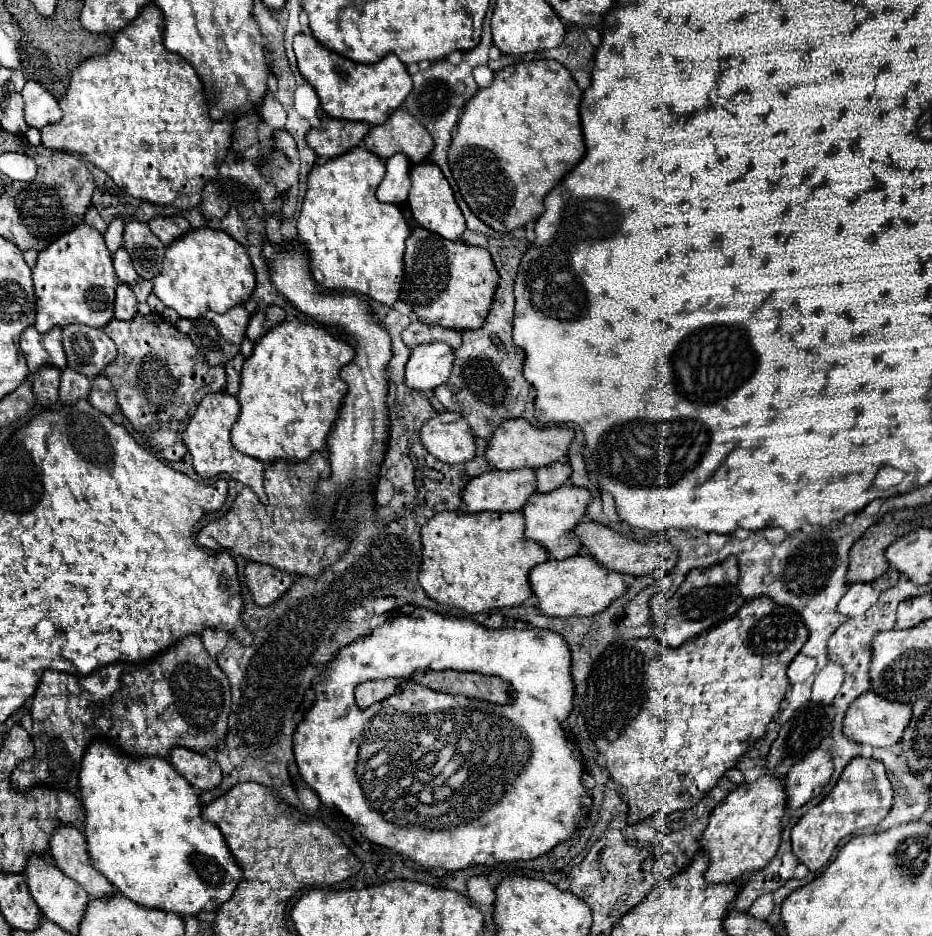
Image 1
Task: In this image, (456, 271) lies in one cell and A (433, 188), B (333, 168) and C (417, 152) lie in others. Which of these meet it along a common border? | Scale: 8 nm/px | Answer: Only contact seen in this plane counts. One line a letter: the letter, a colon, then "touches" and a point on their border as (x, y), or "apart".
A: touches (438, 233)
B: touches (402, 263)
C: apart

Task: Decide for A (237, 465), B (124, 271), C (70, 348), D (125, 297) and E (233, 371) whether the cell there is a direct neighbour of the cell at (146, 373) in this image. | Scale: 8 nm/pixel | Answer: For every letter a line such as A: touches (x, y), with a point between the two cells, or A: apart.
A: touches (193, 414)
B: apart
C: touches (115, 345)
D: touches (126, 320)
E: touches (226, 377)

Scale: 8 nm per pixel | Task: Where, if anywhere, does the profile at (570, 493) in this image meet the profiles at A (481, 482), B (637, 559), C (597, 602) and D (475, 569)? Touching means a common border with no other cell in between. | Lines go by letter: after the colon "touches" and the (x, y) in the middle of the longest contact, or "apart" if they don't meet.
A: touches (526, 499)
B: touches (576, 535)
C: touches (565, 558)
D: touches (530, 539)

